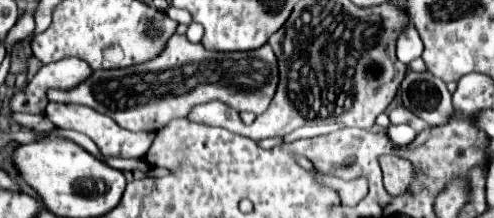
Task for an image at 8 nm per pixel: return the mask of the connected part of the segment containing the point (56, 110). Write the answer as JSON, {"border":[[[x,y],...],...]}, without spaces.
{"border":[[[49,103],[45,109],[45,115],[49,121],[53,121],[57,127],[61,129],[73,129],[79,133],[85,133],[87,137],[91,137],[99,151],[103,155],[109,157],[127,157],[127,159],[141,159],[145,157],[145,153],[149,151],[155,133],[129,133],[127,129],[121,129],[117,123],[113,123],[109,117],[105,117],[103,113],[97,113],[95,109],[83,107],[83,105],[63,105],[63,103]]]}

